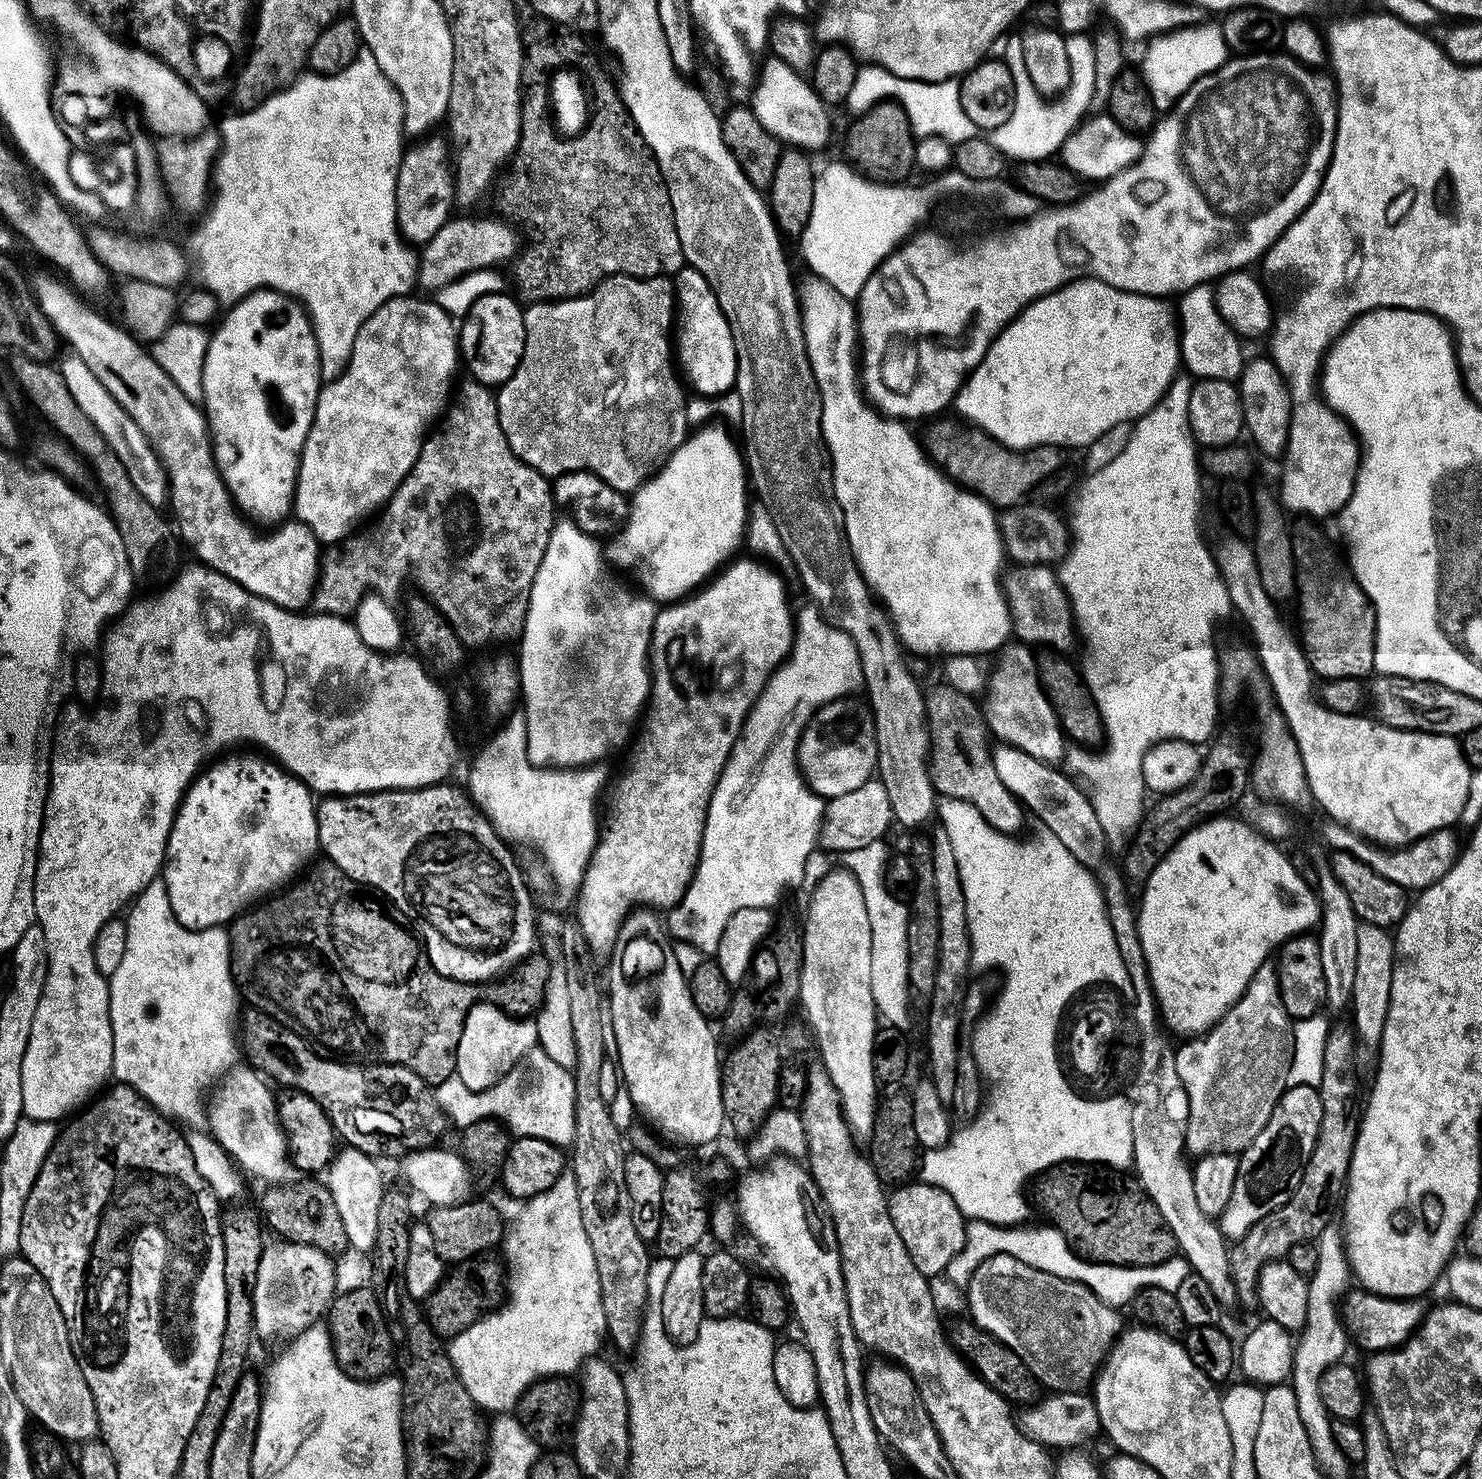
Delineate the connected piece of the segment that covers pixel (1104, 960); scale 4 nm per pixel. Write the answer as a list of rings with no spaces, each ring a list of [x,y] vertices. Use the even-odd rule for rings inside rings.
[[[948,800],[946,806],[948,808],[941,807],[938,812],[938,820],[941,825],[946,827],[949,832],[949,836],[952,839],[954,846],[954,855],[957,859],[957,865],[960,867],[960,878],[961,886],[964,888],[965,892],[965,906],[966,906],[966,918],[968,919],[968,933],[971,936],[971,946],[972,946],[972,961],[971,963],[981,968],[984,972],[1000,972],[1000,976],[1004,979],[1004,985],[1000,988],[1000,993],[996,996],[996,1001],[989,1003],[987,1005],[986,1011],[975,1021],[976,1029],[972,1032],[972,1052],[976,1055],[976,1062],[974,1062],[974,1068],[977,1073],[981,1076],[984,1075],[984,1080],[989,1084],[988,1088],[988,1101],[984,1104],[984,1109],[976,1116],[976,1121],[973,1124],[968,1124],[965,1126],[962,1132],[958,1130],[951,1133],[950,1143],[939,1149],[938,1156],[940,1160],[949,1168],[950,1171],[956,1175],[956,1180],[943,1181],[943,1188],[948,1192],[955,1195],[956,1205],[958,1210],[961,1212],[965,1218],[968,1220],[985,1220],[991,1224],[1002,1224],[1002,1225],[1015,1225],[1020,1226],[1025,1223],[1024,1220],[1028,1216],[1028,1210],[1030,1211],[1029,1201],[1026,1199],[1020,1191],[1025,1188],[1026,1185],[1035,1177],[1037,1174],[1049,1169],[1054,1164],[1061,1164],[1064,1160],[1086,1160],[1089,1162],[1095,1162],[1097,1164],[1109,1164],[1110,1166],[1122,1166],[1125,1170],[1131,1169],[1133,1167],[1133,1150],[1134,1150],[1134,1138],[1131,1136],[1131,1108],[1132,1103],[1129,1097],[1125,1095],[1126,1085],[1129,1083],[1130,1077],[1133,1075],[1134,1069],[1139,1062],[1140,1054],[1140,1034],[1139,1028],[1135,1022],[1134,1016],[1134,990],[1131,988],[1130,976],[1126,972],[1126,967],[1124,967],[1122,962],[1122,957],[1118,952],[1118,943],[1115,942],[1114,930],[1111,929],[1110,922],[1107,920],[1107,906],[1104,905],[1103,890],[1100,888],[1100,883],[1096,876],[1093,875],[1089,869],[1084,868],[1075,860],[1074,856],[1070,854],[1066,847],[1054,836],[1052,832],[1047,830],[1040,830],[1033,840],[1016,840],[1020,838],[1009,838],[1003,832],[997,832],[994,826],[984,823],[982,814],[975,811],[971,804],[966,803],[964,800]]]

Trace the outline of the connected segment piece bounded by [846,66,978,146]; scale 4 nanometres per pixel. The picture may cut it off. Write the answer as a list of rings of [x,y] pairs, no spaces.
[[[861,67],[854,78],[854,90],[850,90],[846,108],[849,108],[852,114],[859,114],[887,100],[903,106],[917,137],[940,136],[955,146],[958,142],[977,135],[978,129],[974,122],[970,122],[970,118],[966,118],[966,110],[962,110],[959,79],[927,84],[925,80],[903,80],[890,74],[890,70],[885,68]]]

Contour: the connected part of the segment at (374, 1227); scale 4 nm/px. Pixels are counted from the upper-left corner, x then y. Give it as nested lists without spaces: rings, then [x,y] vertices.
[[[346,1146],[337,1153],[324,1176],[325,1187],[330,1190],[338,1214],[341,1215],[349,1247],[360,1254],[369,1253],[373,1248],[378,1230],[378,1209],[386,1190],[386,1183],[373,1160],[369,1153]]]

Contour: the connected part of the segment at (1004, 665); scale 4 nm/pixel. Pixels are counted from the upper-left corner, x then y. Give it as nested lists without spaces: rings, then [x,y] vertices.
[[[1009,642],[999,652],[995,653],[996,665],[991,665],[988,683],[982,693],[982,699],[984,699],[984,704],[982,700],[982,715],[989,733],[997,741],[1014,746],[1042,763],[1056,764],[1059,763],[1059,759],[1061,761],[1065,757],[1068,746],[1063,728],[1040,685],[1038,670],[1036,669],[1038,656],[1037,653],[1032,652],[1035,651],[1029,645]]]

